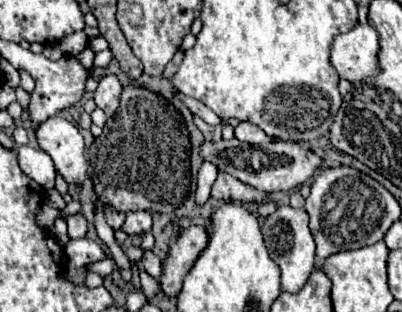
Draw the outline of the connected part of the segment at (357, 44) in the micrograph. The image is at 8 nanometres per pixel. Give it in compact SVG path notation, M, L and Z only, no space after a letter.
M358 24L350 32L336 36L332 46L332 66L348 82L362 82L380 74L378 34L370 24Z

